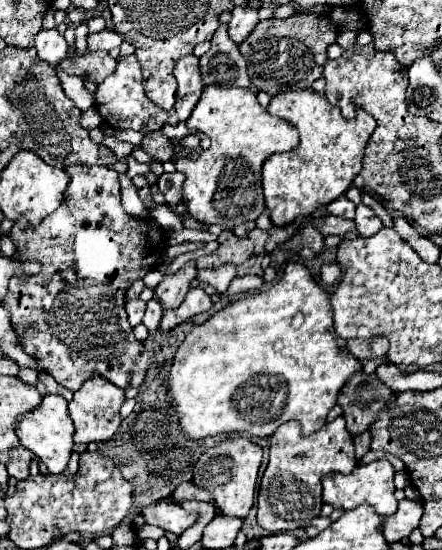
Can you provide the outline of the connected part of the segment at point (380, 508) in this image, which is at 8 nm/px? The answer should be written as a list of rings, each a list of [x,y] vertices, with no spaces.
[[[373,461],[369,465],[357,465],[351,475],[329,473],[323,477],[323,503],[333,505],[335,509],[343,507],[343,511],[355,509],[361,503],[371,503],[379,515],[383,517],[393,515],[397,511],[397,501],[393,497],[393,491],[395,491],[393,475],[395,475],[395,469],[389,461]]]

